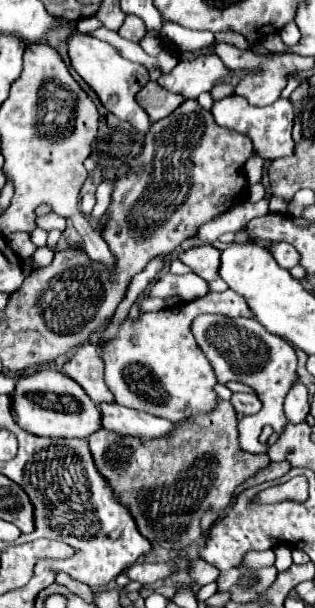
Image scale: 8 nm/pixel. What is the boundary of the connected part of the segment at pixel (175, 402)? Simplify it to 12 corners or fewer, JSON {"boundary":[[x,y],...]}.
{"boundary":[[232,290],[126,316],[100,344],[114,400],[170,422],[210,412],[216,376],[190,332],[252,316]]}

